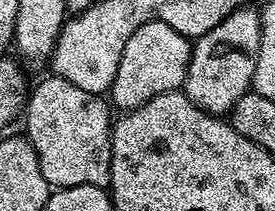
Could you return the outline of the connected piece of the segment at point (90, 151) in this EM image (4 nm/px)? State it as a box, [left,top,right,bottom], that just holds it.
[25,75,113,189]

